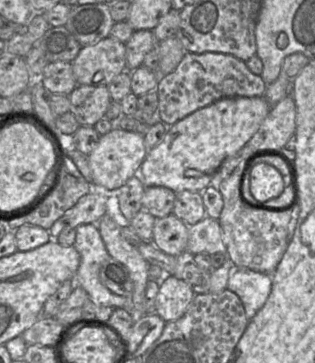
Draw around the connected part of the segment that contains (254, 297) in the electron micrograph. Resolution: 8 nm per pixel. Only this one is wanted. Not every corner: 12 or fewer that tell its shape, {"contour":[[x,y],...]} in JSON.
{"contour":[[232,264],[227,289],[249,321],[264,306],[272,275]]}

